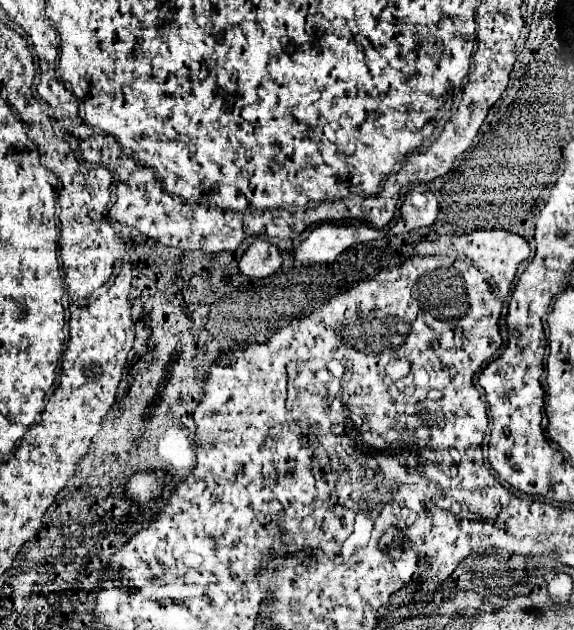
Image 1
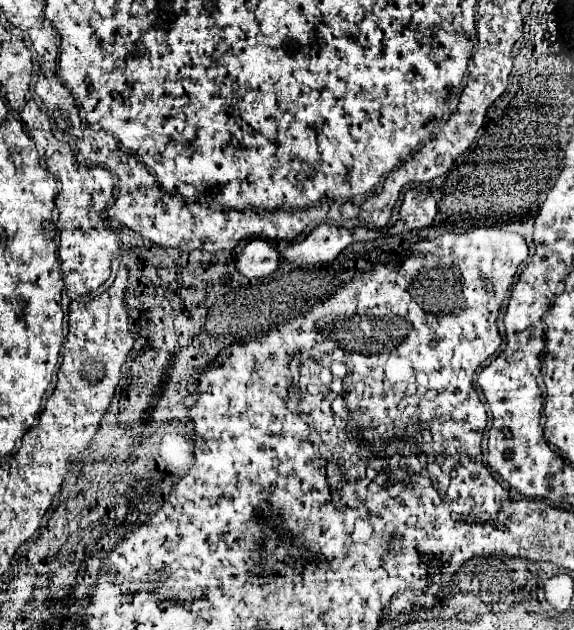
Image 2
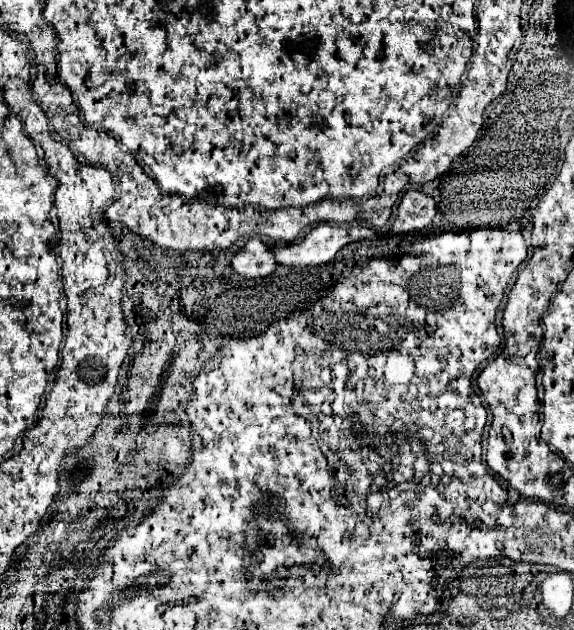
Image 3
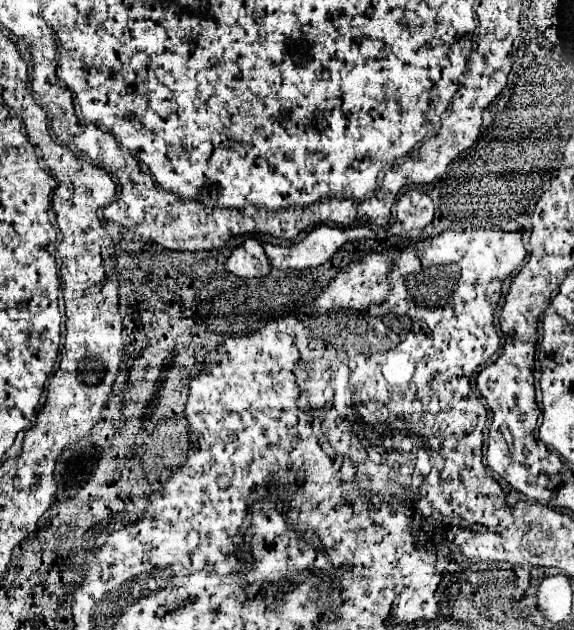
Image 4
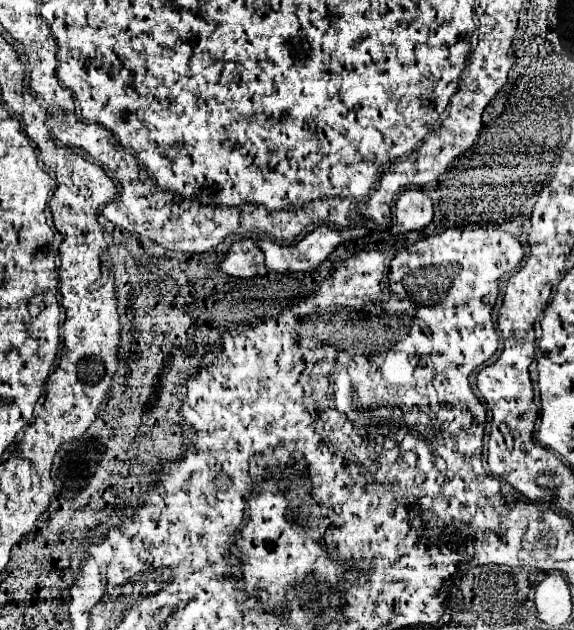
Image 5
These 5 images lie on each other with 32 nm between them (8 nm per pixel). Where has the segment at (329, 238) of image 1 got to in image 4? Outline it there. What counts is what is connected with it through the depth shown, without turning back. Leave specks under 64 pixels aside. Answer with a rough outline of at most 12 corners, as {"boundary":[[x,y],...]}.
{"boundary":[[318,226],[292,246],[264,244],[274,268],[314,268],[348,242]]}

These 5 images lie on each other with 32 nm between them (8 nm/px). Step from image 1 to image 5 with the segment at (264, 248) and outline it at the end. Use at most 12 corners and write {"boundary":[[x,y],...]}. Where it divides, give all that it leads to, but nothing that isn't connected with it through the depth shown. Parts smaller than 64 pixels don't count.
{"boundary":[[250,238],[232,244],[220,268],[236,278],[268,272]]}

